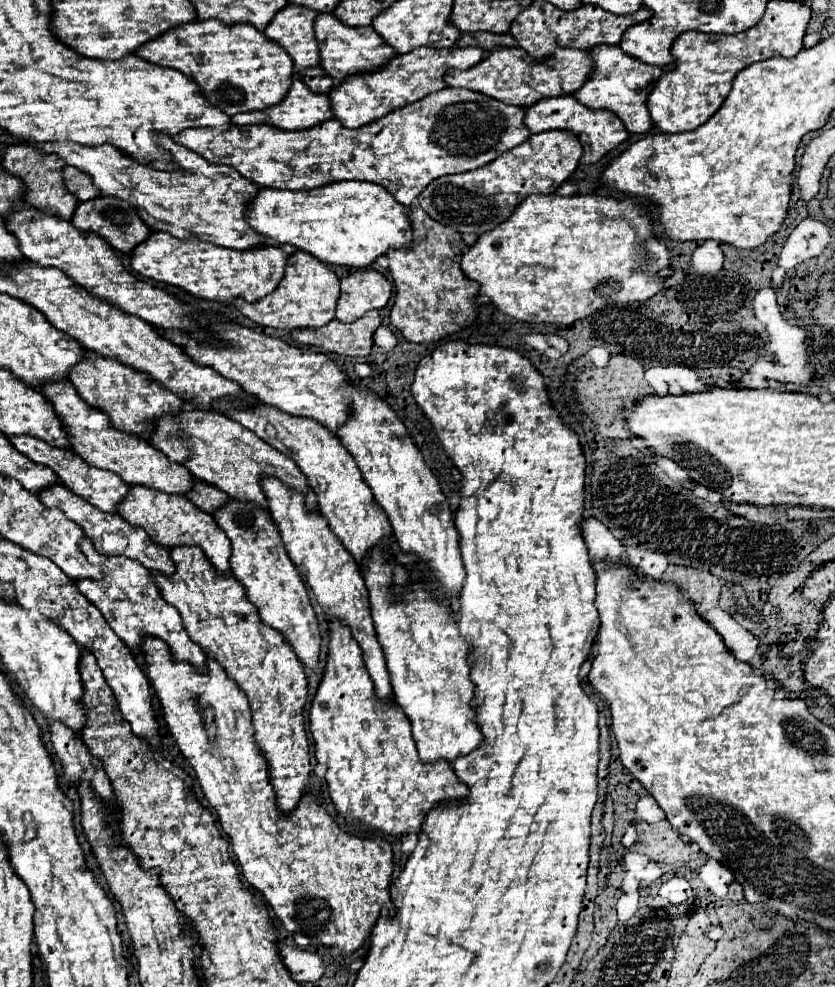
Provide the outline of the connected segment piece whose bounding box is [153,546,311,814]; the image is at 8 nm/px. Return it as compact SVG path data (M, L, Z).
M179 546L177 550L171 550L171 558L177 566L173 578L165 578L163 574L153 574L155 584L165 598L167 604L175 606L183 618L183 626L187 634L205 650L207 656L215 658L217 664L221 664L227 672L227 676L245 692L249 698L249 708L251 708L251 722L253 722L253 738L255 744L259 746L263 758L267 760L269 768L269 778L275 790L275 802L277 810L281 814L289 814L291 810L297 808L299 800L305 796L307 786L309 786L309 742L303 726L303 708L307 700L307 678L301 662L293 658L293 650L281 642L281 634L275 630L269 630L269 626L261 626L257 608L245 598L243 586L229 574L229 578L221 578L219 574L213 574L213 566L209 566L209 560L197 546Z

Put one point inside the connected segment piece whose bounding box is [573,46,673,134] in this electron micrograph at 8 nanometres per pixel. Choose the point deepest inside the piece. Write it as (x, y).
(620, 84)

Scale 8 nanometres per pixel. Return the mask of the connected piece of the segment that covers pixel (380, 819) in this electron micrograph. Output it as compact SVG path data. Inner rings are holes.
M339 622L331 624L329 658L323 680L309 710L309 730L315 740L315 758L317 762L327 766L325 780L335 810L353 830L375 830L391 836L421 834L425 814L429 814L433 806L441 804L443 800L463 800L469 794L469 788L459 782L449 762L435 762L433 766L425 766L423 762L419 762L417 746L411 736L409 722L405 722L405 714L401 714L397 706L393 706L393 702L381 702L379 698L375 698L375 688L365 670L361 648L349 634L349 628L341 626Z

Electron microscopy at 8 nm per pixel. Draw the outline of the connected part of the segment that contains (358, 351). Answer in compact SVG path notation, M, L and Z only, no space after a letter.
M369 310L363 318L343 324L339 320L331 320L321 328L297 328L291 332L293 340L319 346L327 352L343 354L343 356L367 356L373 346L373 332L381 326L381 316L377 310Z

